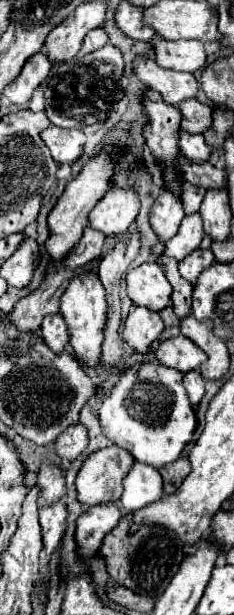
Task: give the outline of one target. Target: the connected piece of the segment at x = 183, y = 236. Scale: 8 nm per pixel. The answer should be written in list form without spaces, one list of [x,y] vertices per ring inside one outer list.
[[[195,213],[195,215],[185,217],[181,221],[181,227],[179,227],[177,235],[167,241],[165,255],[181,261],[187,253],[191,253],[193,249],[199,247],[203,235],[205,235],[205,231],[203,231],[203,223],[201,223],[201,215]]]

